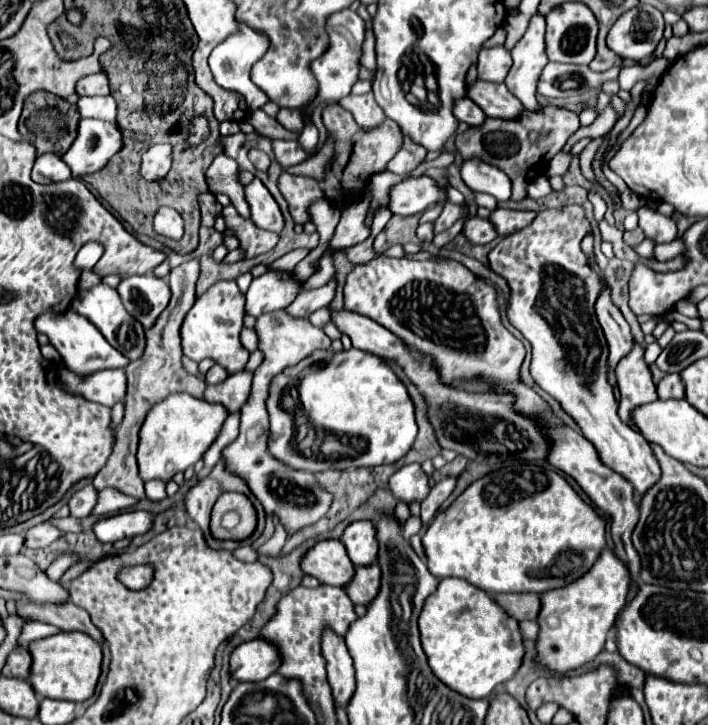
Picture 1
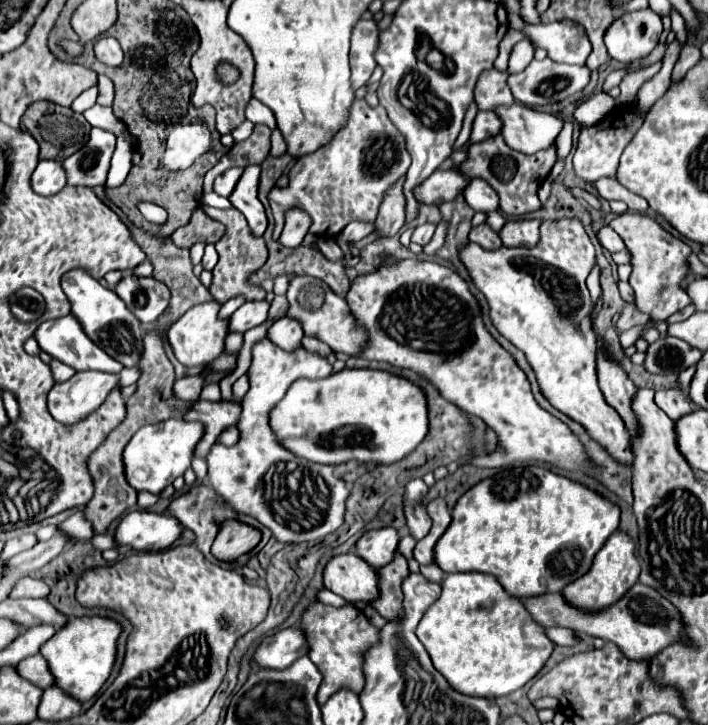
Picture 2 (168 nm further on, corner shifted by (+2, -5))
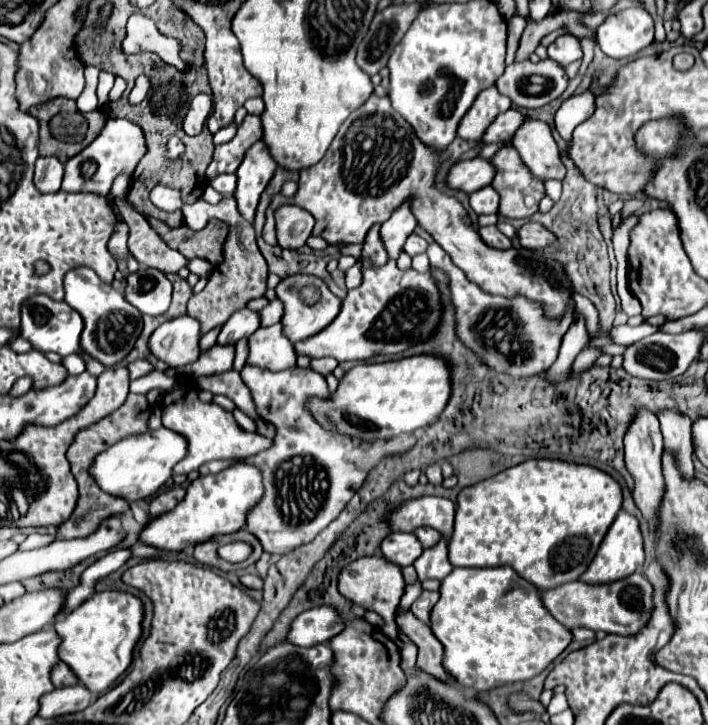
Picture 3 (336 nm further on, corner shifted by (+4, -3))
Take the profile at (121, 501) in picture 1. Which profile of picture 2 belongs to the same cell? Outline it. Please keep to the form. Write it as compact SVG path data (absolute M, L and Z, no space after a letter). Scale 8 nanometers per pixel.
M79 508L73 516L69 516L69 520L65 520L63 524L59 524L59 528L63 532L67 532L73 542L77 542L77 540L89 540L95 534L93 532L93 524L89 524L89 520L85 520L85 510L83 508Z

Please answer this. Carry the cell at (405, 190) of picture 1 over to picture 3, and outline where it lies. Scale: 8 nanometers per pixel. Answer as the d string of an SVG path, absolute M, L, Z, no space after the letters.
M473 158L473 160L457 162L449 172L447 184L449 188L471 194L475 190L481 190L483 186L489 186L493 178L495 178L493 162L485 158Z

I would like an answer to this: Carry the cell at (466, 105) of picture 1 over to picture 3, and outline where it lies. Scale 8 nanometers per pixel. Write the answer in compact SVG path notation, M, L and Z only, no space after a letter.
M511 108L511 110L499 114L499 118L487 128L487 132L483 134L483 142L485 142L485 144L503 142L503 140L507 142L507 140L513 138L515 130L519 130L519 126L521 126L523 122L525 122L525 116L523 116L519 110Z

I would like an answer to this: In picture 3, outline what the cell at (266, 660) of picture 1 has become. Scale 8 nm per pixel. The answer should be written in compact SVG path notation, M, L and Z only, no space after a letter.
M319 606L319 608L305 610L303 614L299 614L293 620L287 640L295 646L315 646L315 644L321 644L321 642L329 642L339 632L343 632L343 618L337 612L337 608L335 606Z

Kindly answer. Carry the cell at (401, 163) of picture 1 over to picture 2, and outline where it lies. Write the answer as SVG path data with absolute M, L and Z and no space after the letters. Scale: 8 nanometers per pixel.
M405 176L401 180L397 180L397 184L393 184L393 188L389 188L389 192L385 192L385 200L379 208L377 228L375 228L375 232L379 236L393 236L405 224L403 182L405 182Z

